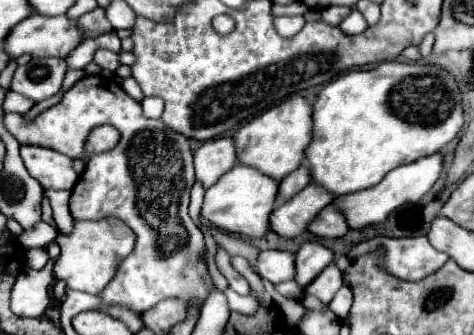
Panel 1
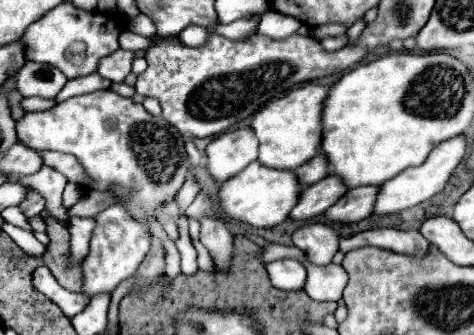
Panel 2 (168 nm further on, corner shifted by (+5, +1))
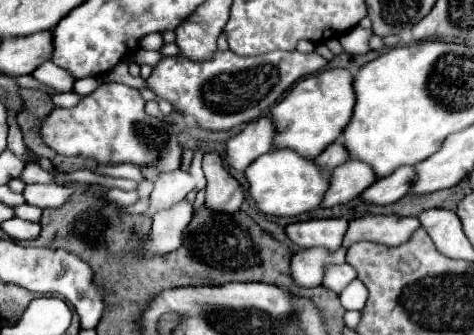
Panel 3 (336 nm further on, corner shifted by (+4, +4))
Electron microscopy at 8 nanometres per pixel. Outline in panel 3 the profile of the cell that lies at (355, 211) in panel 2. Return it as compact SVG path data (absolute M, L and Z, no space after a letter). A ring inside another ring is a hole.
M413 165L399 167L389 177L379 179L377 183L373 183L373 187L369 187L365 193L361 193L361 197L363 197L363 201L375 203L375 205L395 203L409 193L413 177L415 177L415 167Z

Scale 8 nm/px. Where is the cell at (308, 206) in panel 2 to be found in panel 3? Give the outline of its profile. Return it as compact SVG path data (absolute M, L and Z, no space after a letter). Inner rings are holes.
M349 159L345 161L345 165L339 165L331 173L331 185L321 201L321 207L335 207L335 205L347 203L359 197L375 181L377 181L377 175L371 165L359 159Z

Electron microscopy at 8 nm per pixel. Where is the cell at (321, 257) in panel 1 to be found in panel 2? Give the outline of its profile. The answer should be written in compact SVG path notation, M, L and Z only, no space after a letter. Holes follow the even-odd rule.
M320 222L304 224L292 234L292 242L300 248L310 264L326 266L332 262L332 256L338 252L338 234Z

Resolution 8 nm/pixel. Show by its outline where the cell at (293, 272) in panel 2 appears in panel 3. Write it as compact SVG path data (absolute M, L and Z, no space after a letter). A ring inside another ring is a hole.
M325 247L301 249L291 259L291 271L293 271L295 283L299 283L301 287L321 285L321 281L325 277L325 267L345 263L345 253L347 253L345 247L341 247L333 253Z

